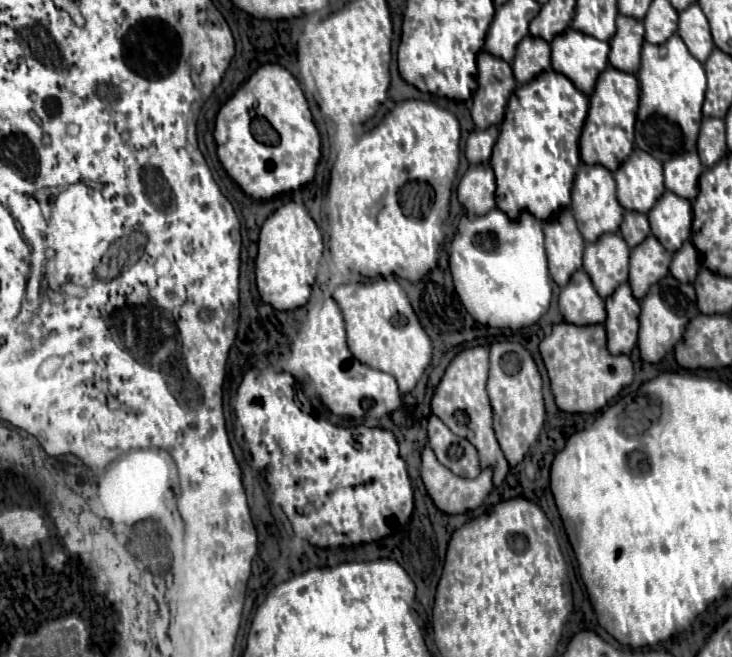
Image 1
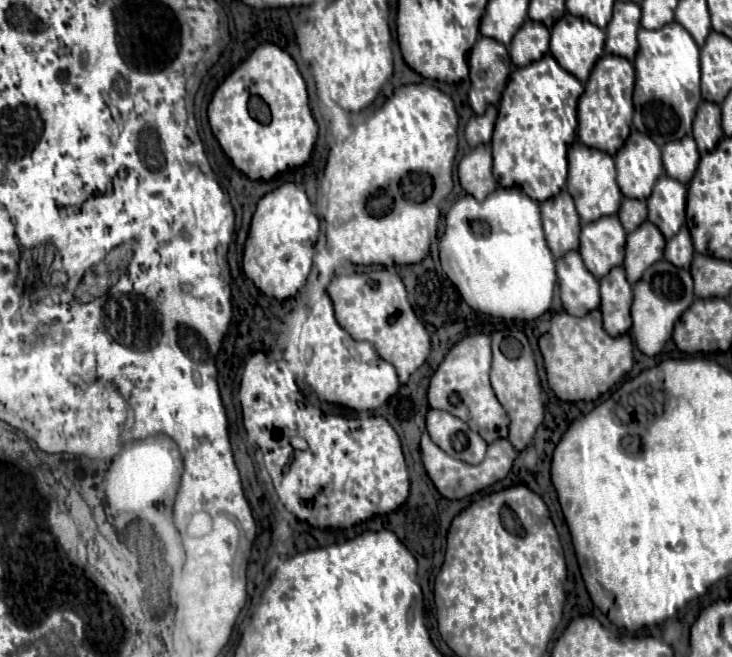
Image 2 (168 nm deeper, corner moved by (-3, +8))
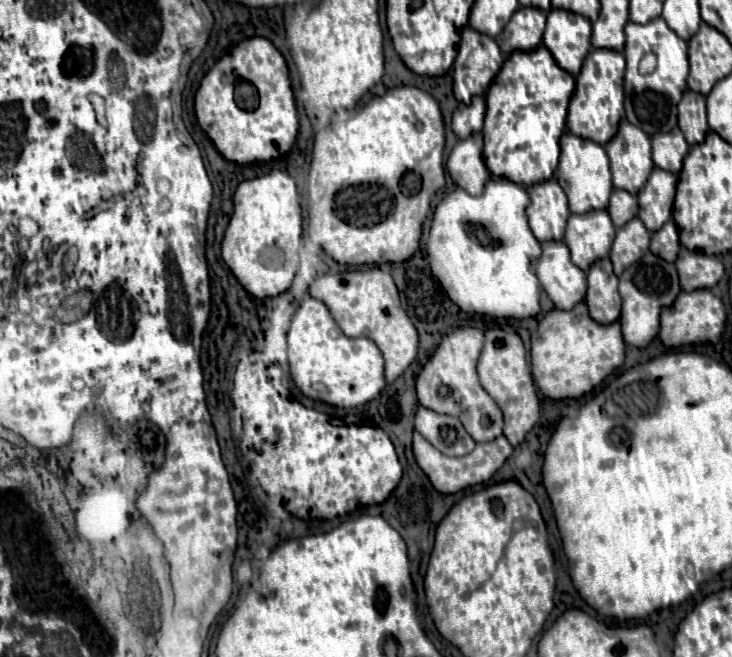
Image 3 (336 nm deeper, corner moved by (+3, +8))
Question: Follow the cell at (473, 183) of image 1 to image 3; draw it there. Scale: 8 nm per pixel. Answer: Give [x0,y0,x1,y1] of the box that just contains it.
[446,132,490,196]

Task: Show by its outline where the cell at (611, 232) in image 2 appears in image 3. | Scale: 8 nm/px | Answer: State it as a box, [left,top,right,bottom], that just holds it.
[564,210,614,270]

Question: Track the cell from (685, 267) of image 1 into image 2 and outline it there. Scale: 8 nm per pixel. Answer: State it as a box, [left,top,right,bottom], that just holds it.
[664,226,694,268]

